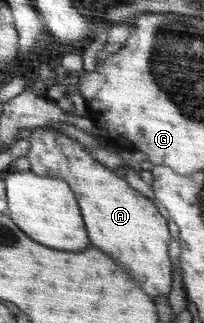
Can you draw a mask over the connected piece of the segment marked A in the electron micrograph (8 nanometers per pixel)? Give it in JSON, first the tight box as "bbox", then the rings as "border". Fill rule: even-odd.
{"bbox":[26,126,172,299],"border":[[[45,126],[45,128],[33,128],[32,132],[28,138],[31,145],[26,155],[31,163],[30,170],[37,175],[62,179],[69,184],[75,194],[77,203],[79,203],[83,221],[85,221],[85,227],[87,227],[87,235],[91,239],[91,245],[105,251],[109,257],[117,259],[117,263],[127,267],[129,273],[133,275],[133,279],[139,283],[139,287],[151,299],[167,295],[171,291],[172,281],[172,262],[169,260],[167,249],[172,243],[172,238],[169,228],[167,228],[169,218],[158,207],[158,204],[140,194],[139,190],[119,178],[113,170],[110,171],[106,166],[97,162],[87,148],[83,148],[78,140],[65,135],[63,131],[46,129]]]}

